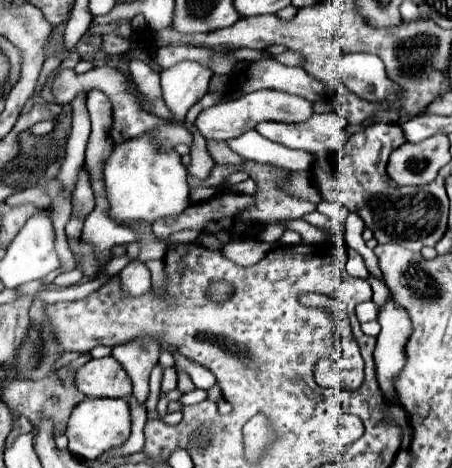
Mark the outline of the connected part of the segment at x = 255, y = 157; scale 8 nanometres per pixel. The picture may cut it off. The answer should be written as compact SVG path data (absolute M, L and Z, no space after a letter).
M255 129L249 130L227 143L243 159L279 165L289 171L307 171L313 163L313 155L305 151L291 151L269 139L263 139Z

